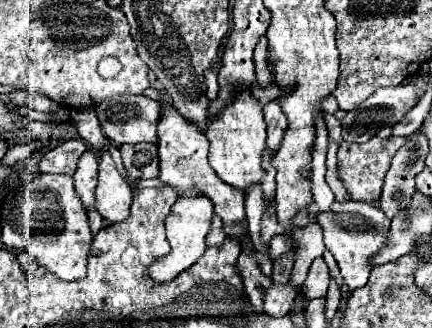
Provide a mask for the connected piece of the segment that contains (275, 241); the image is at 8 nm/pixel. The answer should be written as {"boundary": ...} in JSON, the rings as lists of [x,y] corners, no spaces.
{"boundary":[[[282,235],[274,236],[270,241],[269,253],[273,260],[276,260],[290,249],[291,247],[286,243],[285,237]]]}

